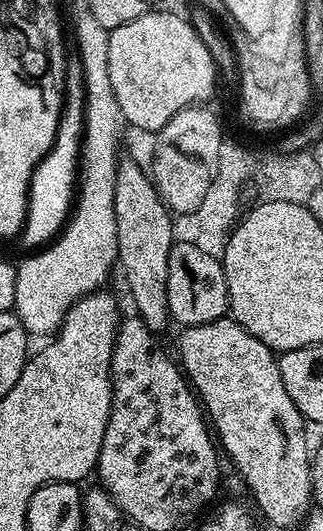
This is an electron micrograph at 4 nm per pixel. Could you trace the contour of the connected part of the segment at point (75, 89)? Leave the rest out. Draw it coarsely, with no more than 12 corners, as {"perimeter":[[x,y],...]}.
{"perimeter":[[68,59],[59,129],[31,175],[21,241],[56,239],[73,208],[83,67]]}

